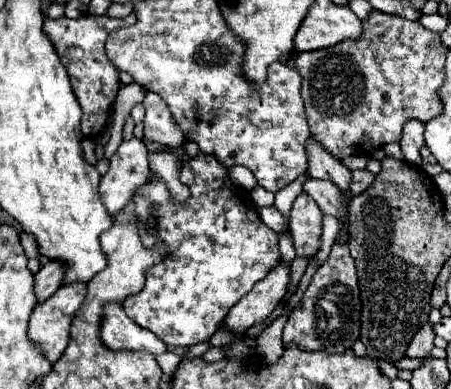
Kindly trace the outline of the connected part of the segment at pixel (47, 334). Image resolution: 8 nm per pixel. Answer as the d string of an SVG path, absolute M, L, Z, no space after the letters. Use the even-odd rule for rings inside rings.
M74 282L58 288L52 300L38 304L30 318L28 338L40 348L50 364L54 364L68 346L70 322L86 296L86 284Z

